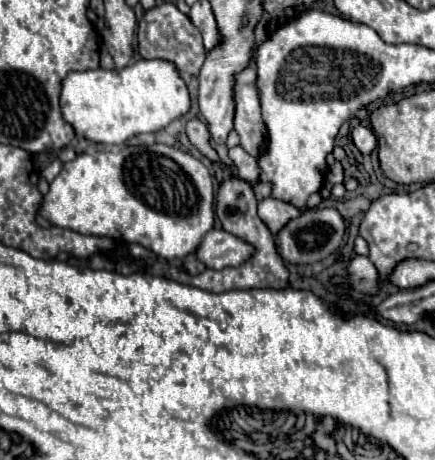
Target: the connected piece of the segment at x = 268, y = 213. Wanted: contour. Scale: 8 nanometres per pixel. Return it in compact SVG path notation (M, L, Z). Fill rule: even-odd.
M266 197L258 203L258 215L272 233L278 233L278 229L282 229L282 225L286 225L290 217L298 217L298 213L300 211L294 205L274 197Z

